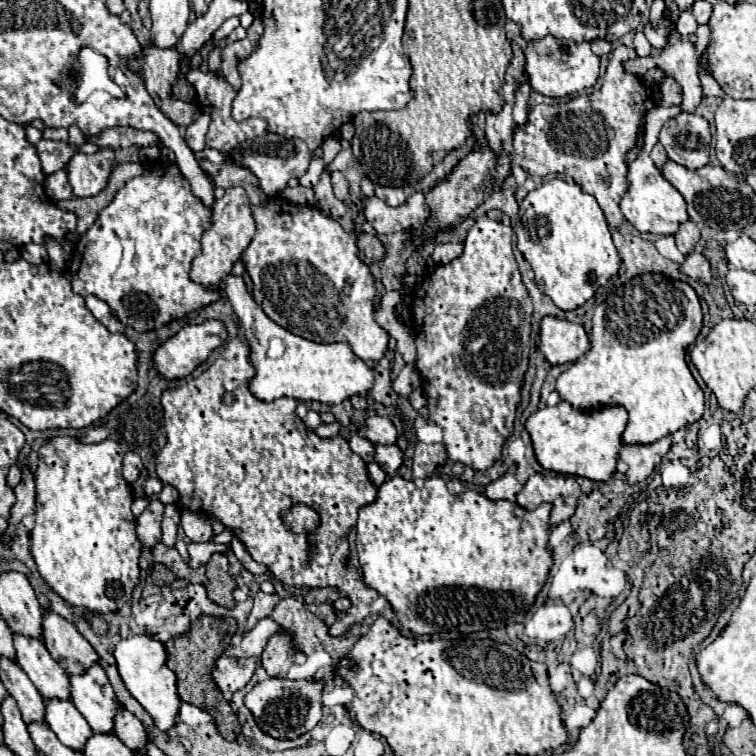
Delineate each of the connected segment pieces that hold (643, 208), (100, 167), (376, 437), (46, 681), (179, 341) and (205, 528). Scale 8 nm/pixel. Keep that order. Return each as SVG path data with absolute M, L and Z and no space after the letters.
M677 105L671 107L655 107L647 113L645 117L645 141L643 147L637 155L637 159L629 165L629 189L621 199L621 211L625 215L625 219L635 225L637 231L641 233L653 233L653 235L675 235L679 225L685 223L689 219L687 215L687 203L683 199L683 195L663 177L661 169L651 161L649 151L657 141L657 135L663 127L663 123L667 123L669 119L677 117L677 113L681 113L681 109Z
M103 149L93 155L75 153L69 161L69 183L75 197L91 197L105 189L109 173L113 171L115 153L113 149Z
M373 415L365 421L365 425L359 429L359 435L361 437L367 437L371 443L375 445L389 445L389 443L395 443L397 437L399 437L399 431L397 427L393 425L391 419L387 417L379 417L379 415Z
M15 635L17 663L45 699L69 699L69 677L39 639Z
M207 319L199 325L185 325L177 335L167 339L153 355L155 371L165 379L183 379L193 373L197 365L201 365L213 349L217 349L227 339L227 329L219 319Z
M185 511L181 515L181 527L185 531L185 535L191 539L191 541L209 541L213 537L213 529L211 529L211 523L205 515L201 513L191 513L191 511Z

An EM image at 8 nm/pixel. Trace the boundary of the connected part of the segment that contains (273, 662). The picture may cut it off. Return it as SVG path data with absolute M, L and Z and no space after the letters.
M279 631L269 639L269 645L265 647L263 655L261 655L261 665L267 669L267 673L271 677L279 675L285 677L289 667L293 665L293 635Z

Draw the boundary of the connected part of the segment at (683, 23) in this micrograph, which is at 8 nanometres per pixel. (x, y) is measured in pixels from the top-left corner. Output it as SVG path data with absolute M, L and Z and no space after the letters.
M691 11L681 13L681 17L677 21L677 31L681 33L681 37L689 37L691 33L695 33L695 29L697 29L697 21L695 21L693 13Z

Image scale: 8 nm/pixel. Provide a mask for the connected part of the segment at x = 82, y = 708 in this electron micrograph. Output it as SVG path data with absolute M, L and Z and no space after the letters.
M101 665L89 667L85 675L71 677L71 701L79 709L79 713L87 719L93 733L113 733L113 717L117 717L117 709L121 709L121 703L117 701L109 677L105 675Z

